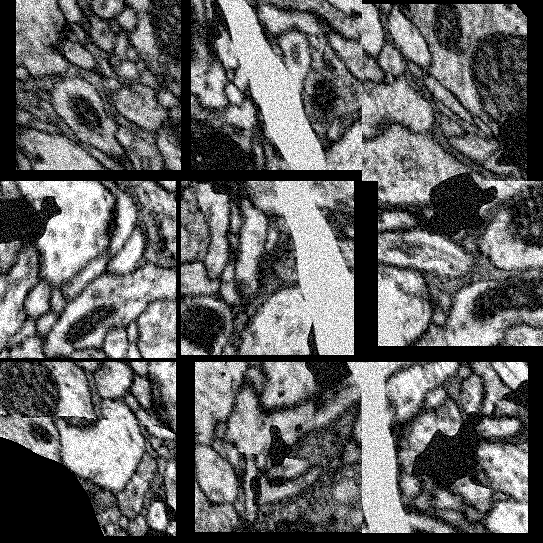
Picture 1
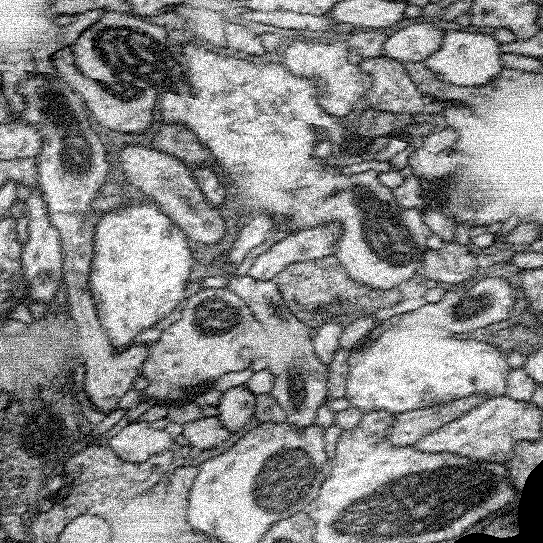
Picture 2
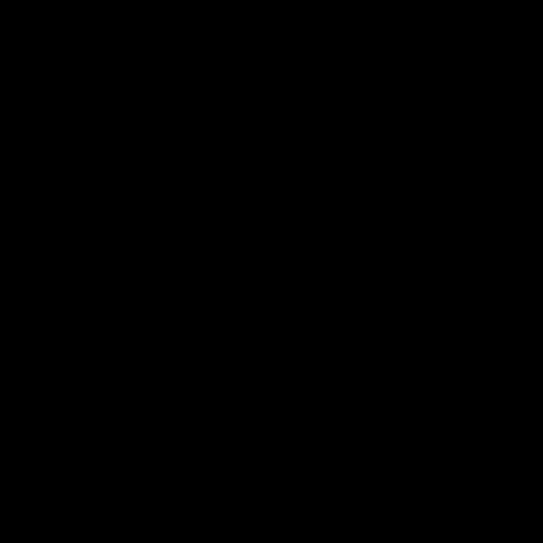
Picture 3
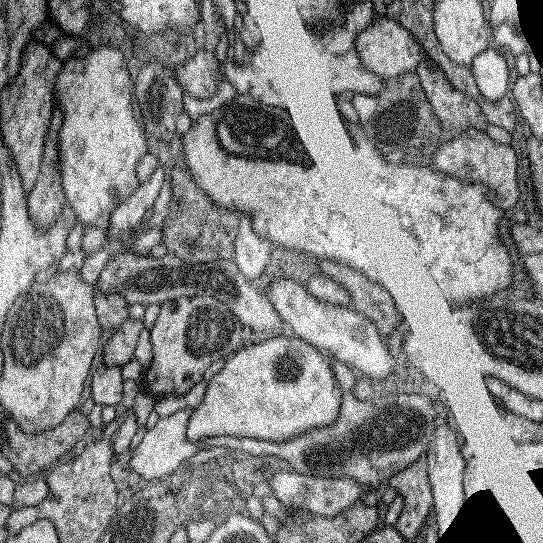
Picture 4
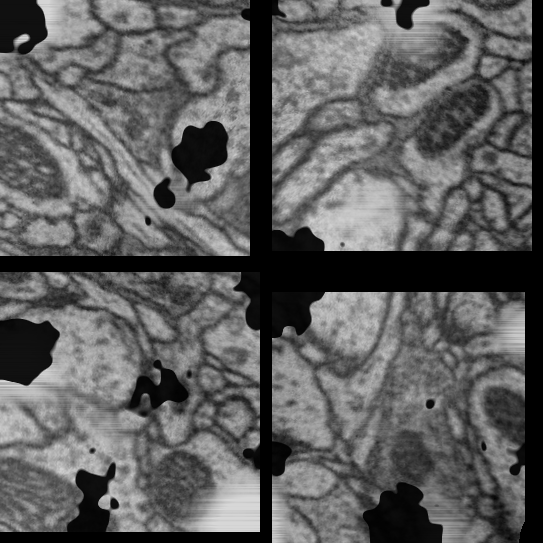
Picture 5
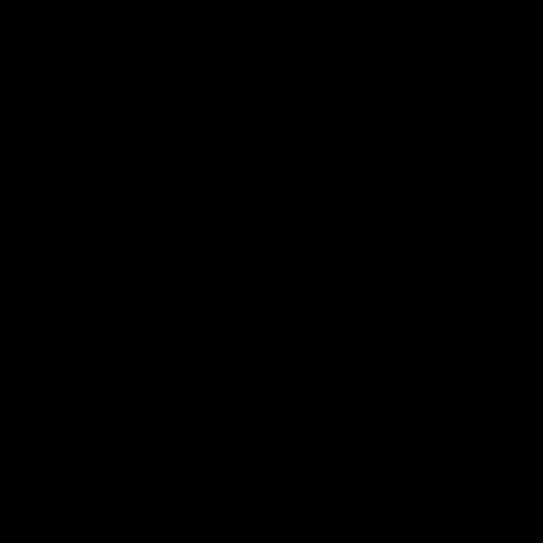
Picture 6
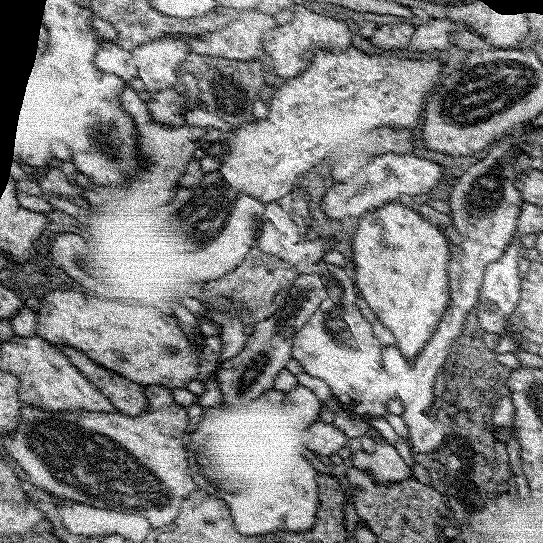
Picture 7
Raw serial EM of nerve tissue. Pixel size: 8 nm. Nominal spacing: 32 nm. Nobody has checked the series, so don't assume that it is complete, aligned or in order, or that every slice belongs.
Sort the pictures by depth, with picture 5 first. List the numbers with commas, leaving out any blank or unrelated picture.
5, 1, 2, 7, 4

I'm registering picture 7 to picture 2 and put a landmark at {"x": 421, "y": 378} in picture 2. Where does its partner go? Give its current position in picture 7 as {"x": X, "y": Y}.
{"x": 125, "y": 344}

